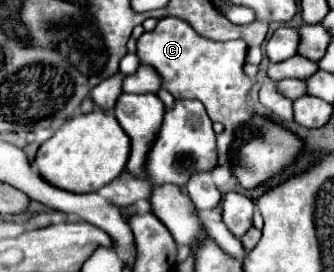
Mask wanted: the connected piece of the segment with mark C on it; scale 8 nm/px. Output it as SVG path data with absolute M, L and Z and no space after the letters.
M175 16L161 18L155 30L145 32L137 40L139 64L155 68L161 76L163 90L171 92L175 100L193 98L203 102L209 118L225 126L219 134L219 166L229 164L243 188L255 188L283 166L289 166L303 144L283 126L245 110L245 100L251 90L251 80L243 72L247 50L244 41L205 40L189 26L189 22Z

